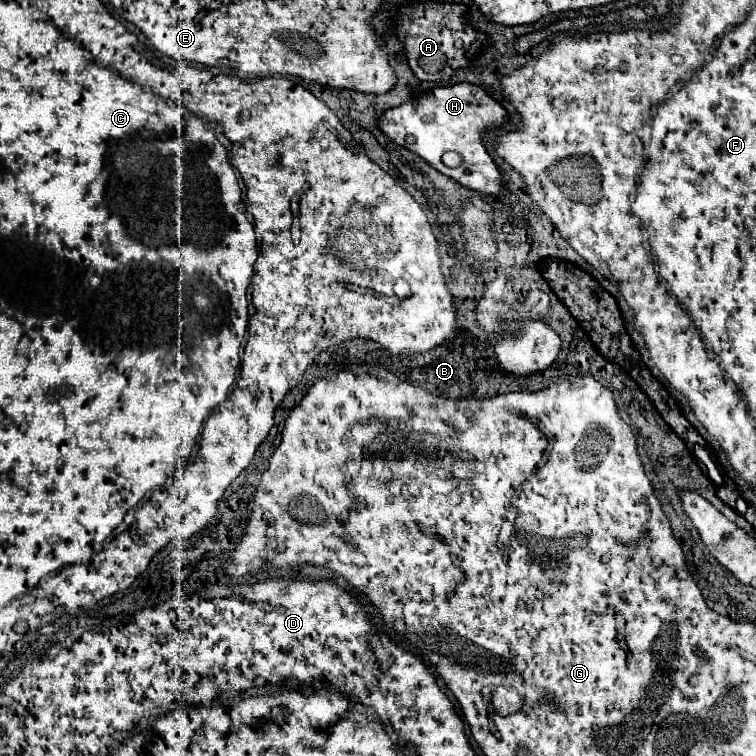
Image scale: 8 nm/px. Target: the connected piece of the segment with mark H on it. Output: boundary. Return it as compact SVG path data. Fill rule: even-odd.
M459 82L453 86L435 88L429 94L419 96L417 100L409 98L407 102L385 110L377 120L377 126L391 142L407 146L411 152L419 154L425 162L429 162L435 170L443 172L445 176L457 180L459 184L471 190L493 196L493 194L503 194L507 190L501 182L501 172L499 168L495 168L495 162L487 154L481 138L483 130L503 124L505 118L507 118L505 108L497 100L493 100L483 88L469 82ZM407 136L415 136L417 144L407 144L405 142ZM449 150L457 152L463 158L457 168L447 168L441 162L441 156Z

